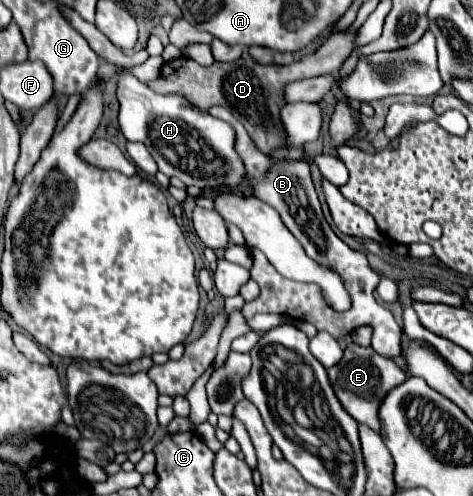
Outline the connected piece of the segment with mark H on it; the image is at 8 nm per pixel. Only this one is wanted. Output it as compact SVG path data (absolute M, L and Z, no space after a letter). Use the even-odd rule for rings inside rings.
M131 72L117 74L117 80L117 98L121 102L119 130L129 142L143 142L163 174L197 188L241 188L247 184L243 160L235 150L235 130L231 124L203 110L195 110L195 106L187 106L187 100L179 98L179 94L163 96L153 92Z

